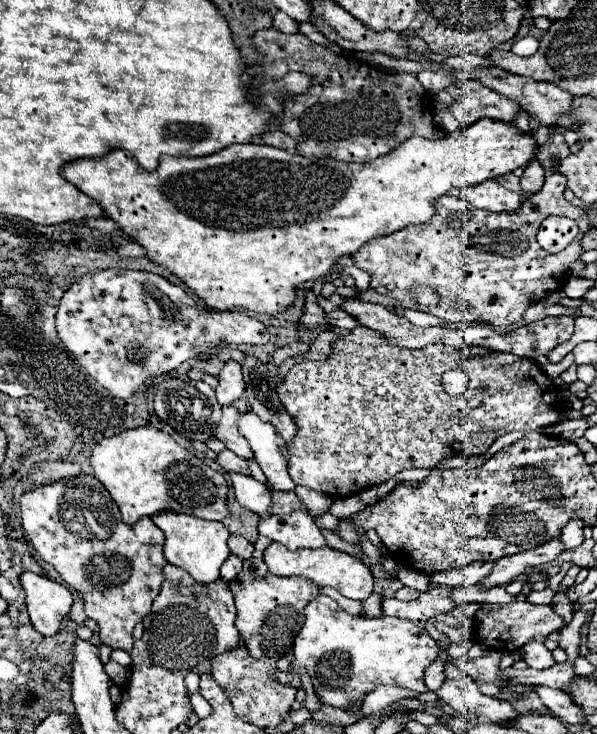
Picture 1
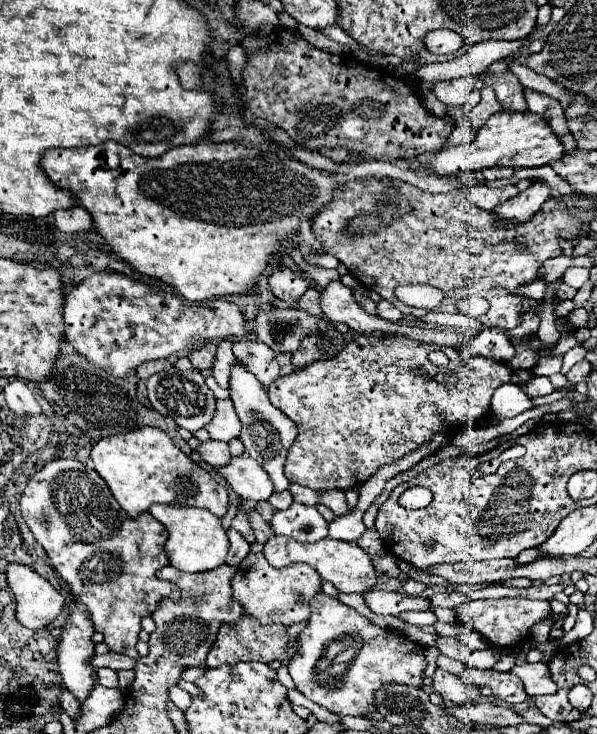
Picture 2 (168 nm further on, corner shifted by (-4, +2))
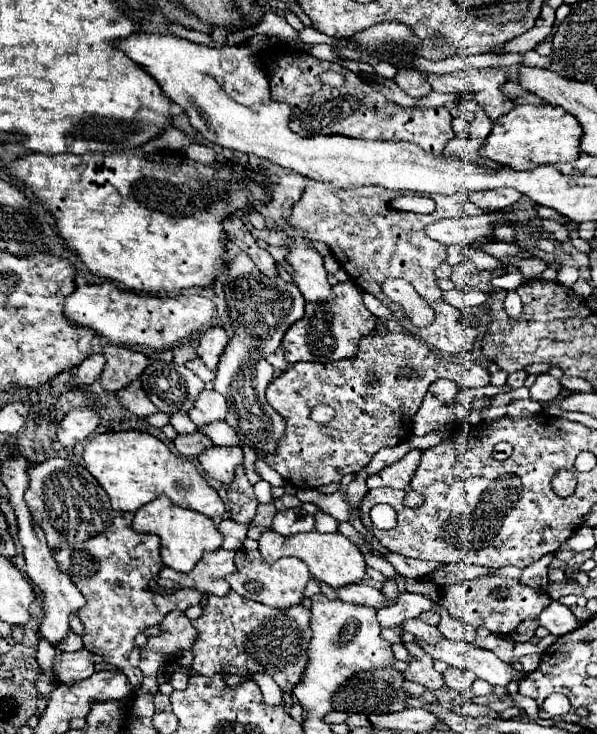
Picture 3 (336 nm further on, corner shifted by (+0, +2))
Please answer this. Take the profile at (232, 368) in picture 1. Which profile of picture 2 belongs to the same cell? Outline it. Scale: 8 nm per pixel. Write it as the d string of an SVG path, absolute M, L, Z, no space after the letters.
M232 340L218 342L214 364L212 364L212 376L222 388L228 388L228 374L230 374L232 362L236 362L236 356L232 354Z

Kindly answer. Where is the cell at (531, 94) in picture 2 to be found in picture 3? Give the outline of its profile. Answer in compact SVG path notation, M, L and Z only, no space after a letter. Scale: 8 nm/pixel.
M506 82L506 84L502 86L502 92L504 92L508 98L512 98L512 100L518 100L520 96L534 96L534 94L530 94L528 90L524 90L522 86L518 86L518 82Z

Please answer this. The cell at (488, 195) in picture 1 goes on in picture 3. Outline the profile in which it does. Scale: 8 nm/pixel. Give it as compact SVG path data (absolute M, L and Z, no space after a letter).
M500 188L500 190L484 190L484 192L476 192L470 194L468 198L482 210L486 212L494 212L494 210L504 210L510 208L512 204L516 204L520 200L520 192L512 190L512 188Z

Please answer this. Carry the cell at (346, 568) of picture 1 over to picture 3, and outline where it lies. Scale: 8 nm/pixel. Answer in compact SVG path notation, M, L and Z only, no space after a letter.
M268 530L260 536L260 554L266 562L276 562L284 556L296 556L302 562L308 564L312 576L320 582L326 582L332 588L356 584L366 576L366 562L360 554L360 550L342 534L320 534L320 532L308 532L308 534L296 534L296 536L280 536L274 530Z

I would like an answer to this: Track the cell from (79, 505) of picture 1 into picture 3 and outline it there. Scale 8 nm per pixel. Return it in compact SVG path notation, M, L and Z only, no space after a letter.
M50 458L44 460L28 470L30 484L24 492L24 500L32 512L32 520L44 530L48 548L52 550L54 560L58 562L60 570L70 576L76 588L86 598L86 608L78 612L78 618L84 624L84 648L100 654L104 662L118 666L128 678L132 686L140 684L143 674L138 667L130 666L128 656L134 648L134 638L138 632L144 632L150 626L162 622L162 618L172 610L186 610L194 604L200 604L202 594L198 590L178 590L172 594L156 594L150 590L152 578L162 570L160 558L160 536L136 532L132 528L134 514L132 512L114 512L110 508L108 494L96 482L96 478L80 464L64 460L64 458Z

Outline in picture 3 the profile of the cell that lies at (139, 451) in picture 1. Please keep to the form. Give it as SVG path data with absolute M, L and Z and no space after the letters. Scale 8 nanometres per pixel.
M128 430L94 434L84 448L84 462L90 474L110 496L114 510L136 512L140 506L152 502L160 494L166 494L174 504L196 510L208 518L222 516L226 512L226 504L194 468L194 464L182 460L182 456L176 456L162 440L146 432Z

